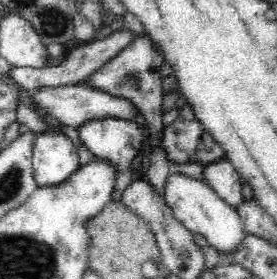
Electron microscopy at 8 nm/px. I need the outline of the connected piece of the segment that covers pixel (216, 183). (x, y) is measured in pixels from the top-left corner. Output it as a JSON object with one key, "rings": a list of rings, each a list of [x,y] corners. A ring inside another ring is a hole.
{"rings":[[[220,160],[207,165],[203,169],[203,172],[205,182],[211,188],[214,188],[214,191],[228,205],[237,210],[244,203],[245,197],[241,193],[243,179],[228,160]]]}

